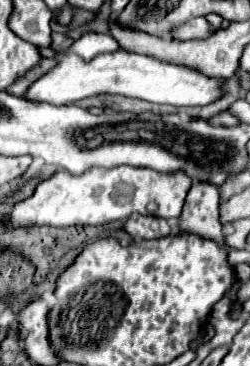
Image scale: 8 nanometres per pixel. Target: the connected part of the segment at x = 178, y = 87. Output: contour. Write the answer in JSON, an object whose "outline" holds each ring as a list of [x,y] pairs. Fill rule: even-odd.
{"outline":[[[119,49],[115,53],[97,55],[89,63],[75,53],[65,53],[51,71],[47,71],[45,75],[41,75],[37,81],[31,83],[31,87],[23,97],[33,103],[71,105],[85,97],[109,93],[109,95],[137,97],[151,103],[167,103],[175,107],[205,107],[225,95],[223,83],[225,79],[207,77],[205,73],[185,65],[175,65],[159,61],[149,55],[139,55]]]}

